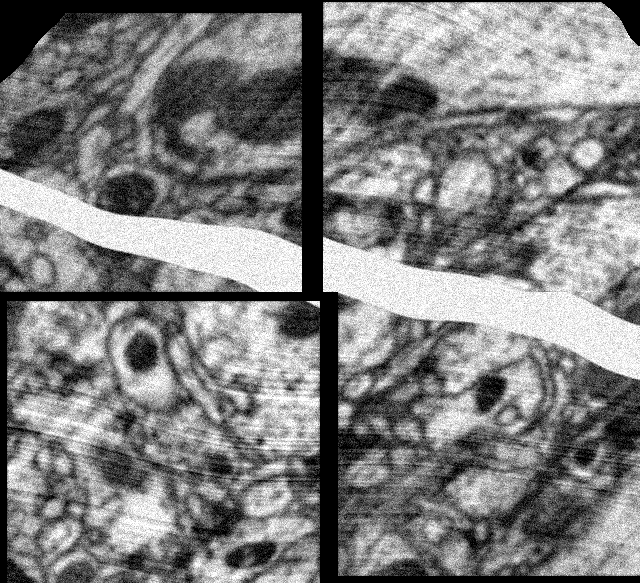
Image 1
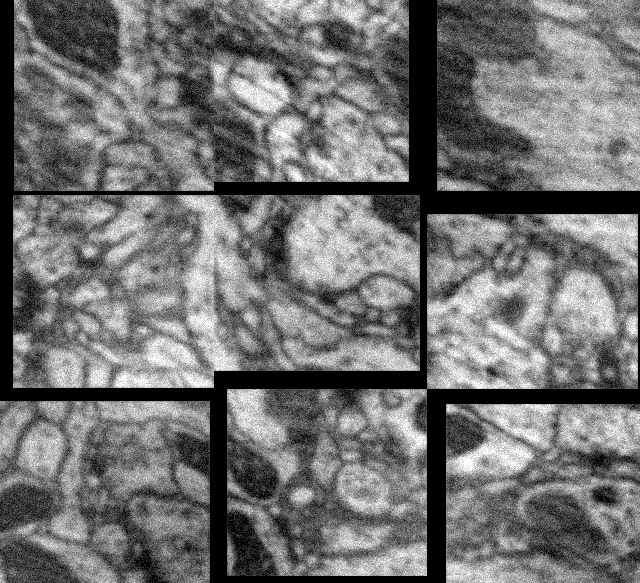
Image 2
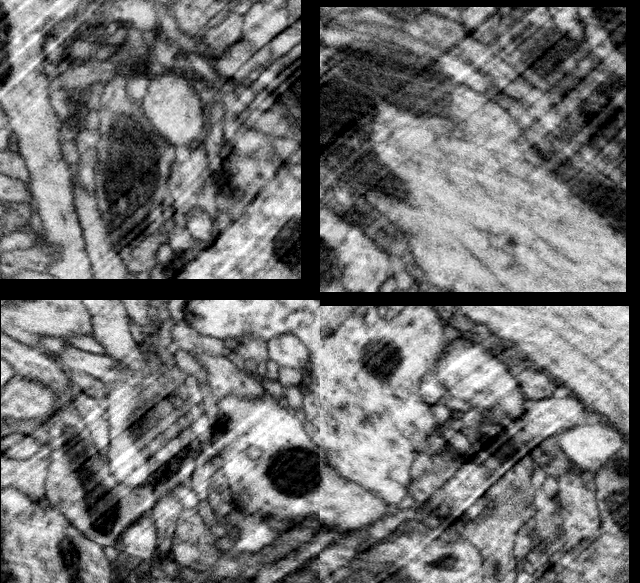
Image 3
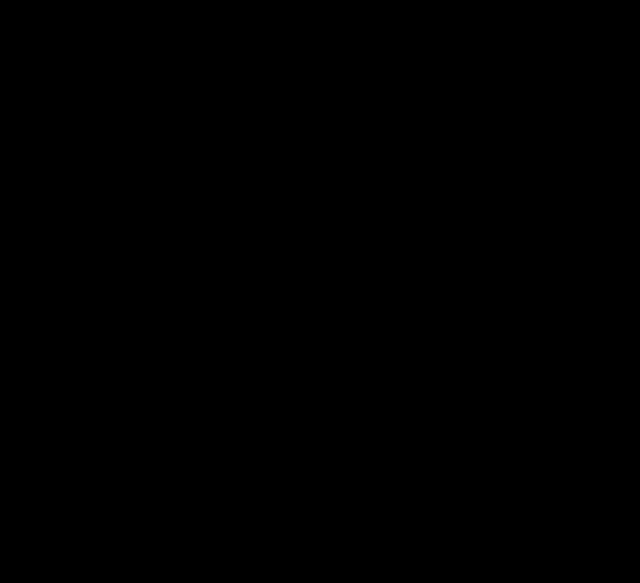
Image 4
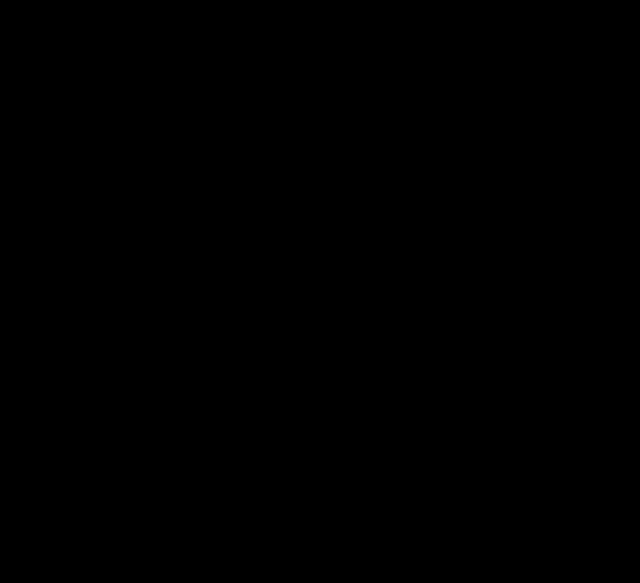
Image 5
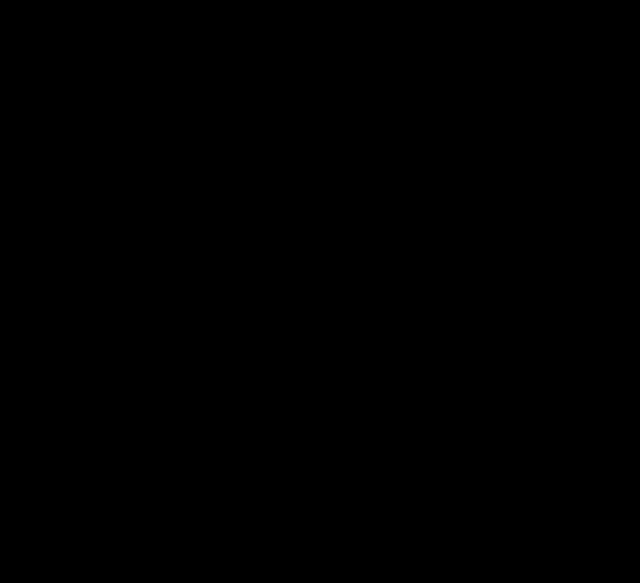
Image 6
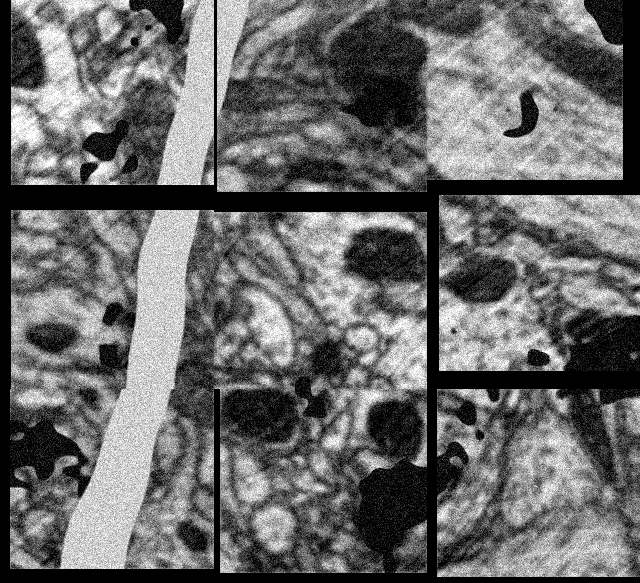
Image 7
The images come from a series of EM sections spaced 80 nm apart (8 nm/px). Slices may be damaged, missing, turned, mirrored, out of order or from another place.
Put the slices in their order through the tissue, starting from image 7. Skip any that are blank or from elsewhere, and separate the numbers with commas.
7, 3, 2, 1

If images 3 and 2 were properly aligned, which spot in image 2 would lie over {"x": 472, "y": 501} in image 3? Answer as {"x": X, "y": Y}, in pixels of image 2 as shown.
{"x": 622, "y": 440}

